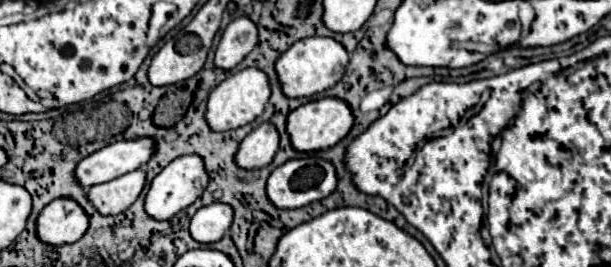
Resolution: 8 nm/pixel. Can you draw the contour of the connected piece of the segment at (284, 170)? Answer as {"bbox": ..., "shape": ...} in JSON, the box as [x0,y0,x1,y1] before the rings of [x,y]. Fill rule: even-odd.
{"bbox":[267,156,337,208],"shape":[[[319,156],[287,160],[279,168],[275,168],[267,180],[267,196],[277,208],[301,208],[311,202],[323,200],[333,194],[337,188],[337,172],[329,160]]]}

